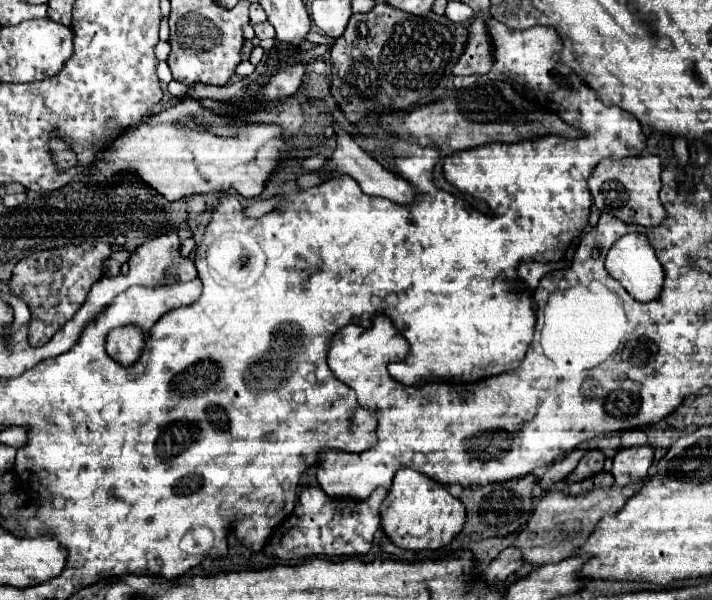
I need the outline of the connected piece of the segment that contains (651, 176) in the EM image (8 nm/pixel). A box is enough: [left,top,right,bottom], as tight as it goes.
[589,155,665,227]

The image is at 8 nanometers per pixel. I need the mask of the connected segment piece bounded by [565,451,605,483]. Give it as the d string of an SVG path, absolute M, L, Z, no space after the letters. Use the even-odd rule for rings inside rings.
M587 451L581 457L581 461L579 461L577 469L573 471L573 475L569 475L565 481L567 483L577 483L577 481L583 481L583 479L599 473L603 469L603 461L605 461L605 455L601 451Z

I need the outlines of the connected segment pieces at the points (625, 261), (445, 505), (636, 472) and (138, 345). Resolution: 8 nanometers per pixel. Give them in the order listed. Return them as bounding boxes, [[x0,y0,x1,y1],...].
[[605,233,665,301],[381,469,465,549],[611,443,653,487],[105,327,145,365]]

